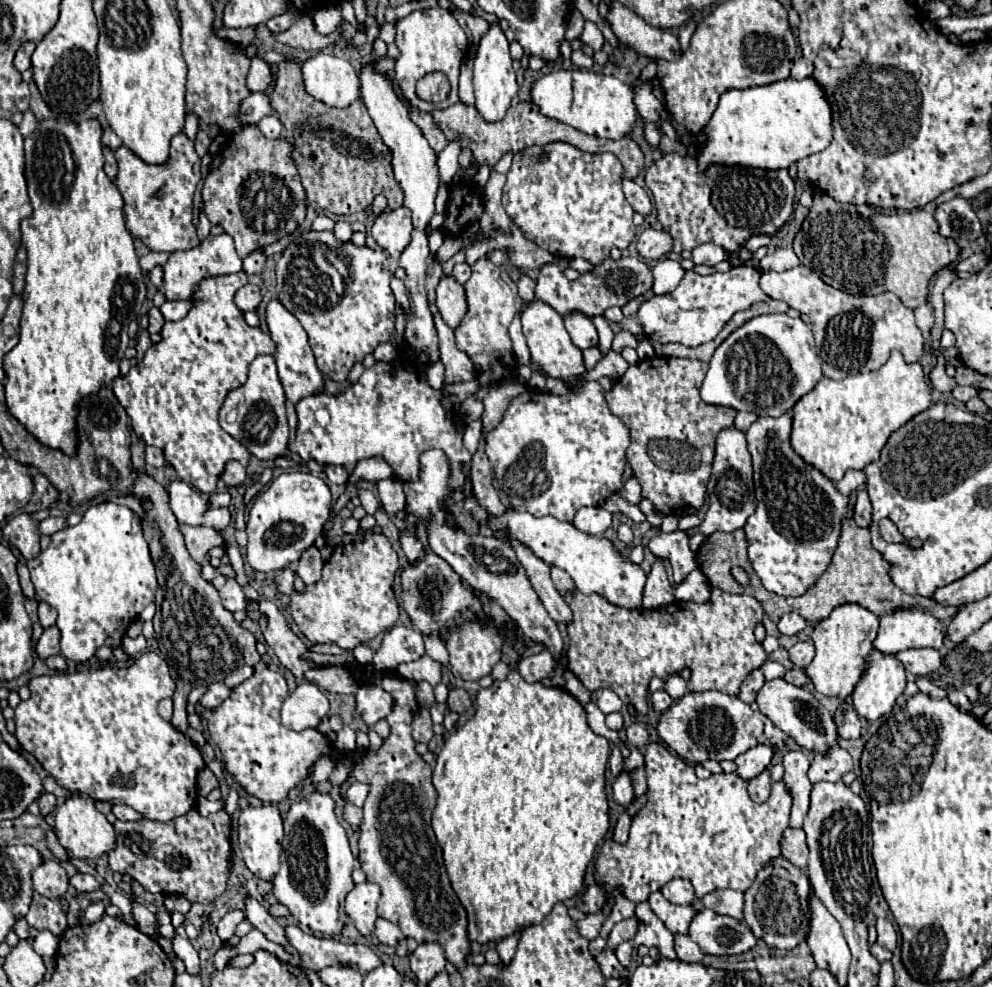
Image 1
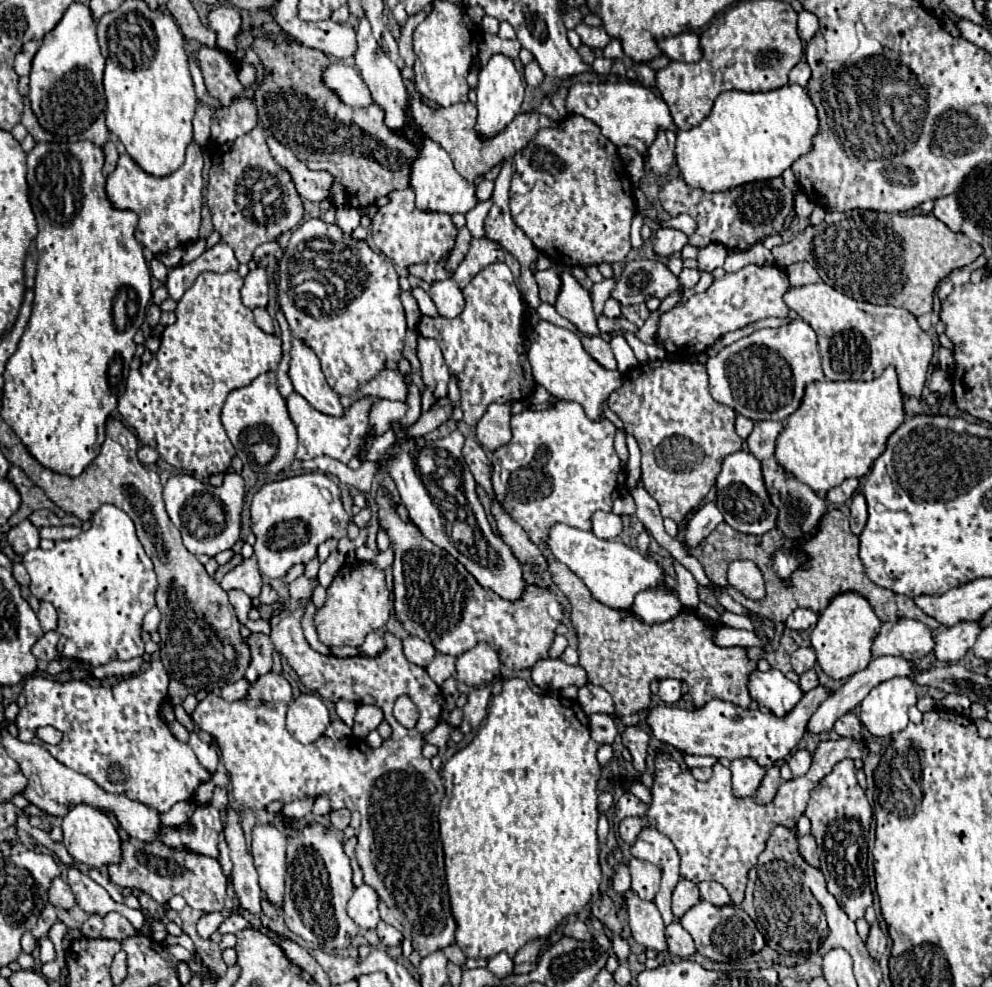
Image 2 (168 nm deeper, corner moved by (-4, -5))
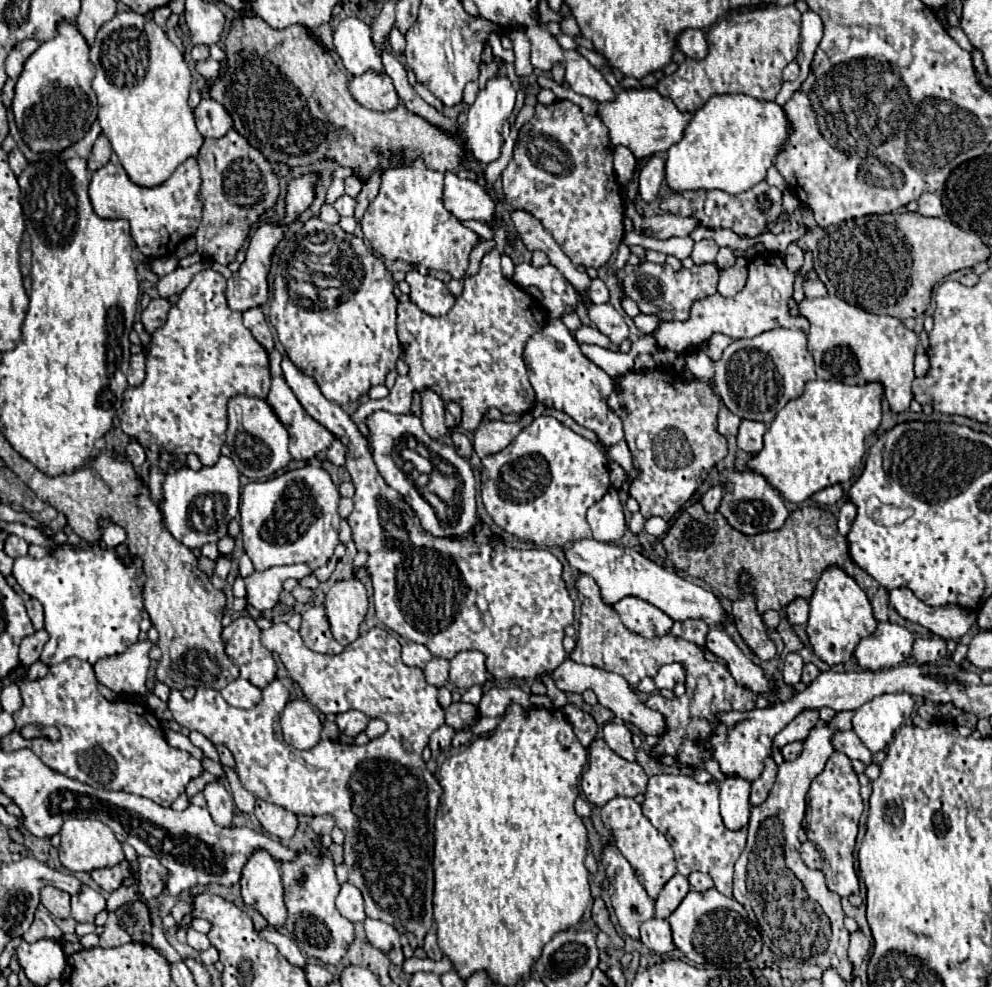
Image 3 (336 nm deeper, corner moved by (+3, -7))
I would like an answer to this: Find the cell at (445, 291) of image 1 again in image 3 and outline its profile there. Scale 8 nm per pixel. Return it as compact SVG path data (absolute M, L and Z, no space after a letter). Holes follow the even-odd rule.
M410 270L406 274L406 282L410 284L410 300L422 312L430 316L446 316L454 306L454 296L442 280L418 270Z

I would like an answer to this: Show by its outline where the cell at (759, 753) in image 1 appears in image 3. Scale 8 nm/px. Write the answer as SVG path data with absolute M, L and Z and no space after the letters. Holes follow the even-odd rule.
M726 778L720 782L720 816L728 830L740 830L750 816L750 782L742 778Z

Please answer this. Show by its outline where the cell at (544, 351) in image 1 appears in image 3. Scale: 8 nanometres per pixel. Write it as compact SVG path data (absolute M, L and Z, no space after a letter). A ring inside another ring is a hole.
M550 320L542 332L530 338L524 350L524 362L538 402L548 408L566 412L576 424L596 432L602 449L615 445L624 438L622 420L608 406L608 396L614 390L612 378L580 352L580 346L560 320Z

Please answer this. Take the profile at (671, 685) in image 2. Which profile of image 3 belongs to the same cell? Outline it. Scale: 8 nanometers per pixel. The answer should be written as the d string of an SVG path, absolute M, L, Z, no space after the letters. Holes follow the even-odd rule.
M672 662L672 664L666 664L666 666L662 666L662 668L658 670L658 674L654 676L654 682L656 682L656 688L658 688L658 690L660 690L660 688L672 690L674 684L684 682L684 678L686 678L684 666L678 664L678 662Z

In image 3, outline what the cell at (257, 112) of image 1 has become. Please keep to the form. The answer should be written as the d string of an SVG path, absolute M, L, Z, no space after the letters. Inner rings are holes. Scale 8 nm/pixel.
M202 98L194 114L196 114L196 126L202 136L218 138L218 136L224 136L228 130L232 130L230 116L226 116L226 110L222 108L222 104L218 104L212 98Z

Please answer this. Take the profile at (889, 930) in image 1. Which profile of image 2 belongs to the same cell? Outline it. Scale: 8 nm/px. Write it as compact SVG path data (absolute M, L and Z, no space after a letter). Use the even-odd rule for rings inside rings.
M873 924L867 938L867 950L875 960L883 956L883 952L887 950L887 942L889 942L889 936L879 928L879 924Z

